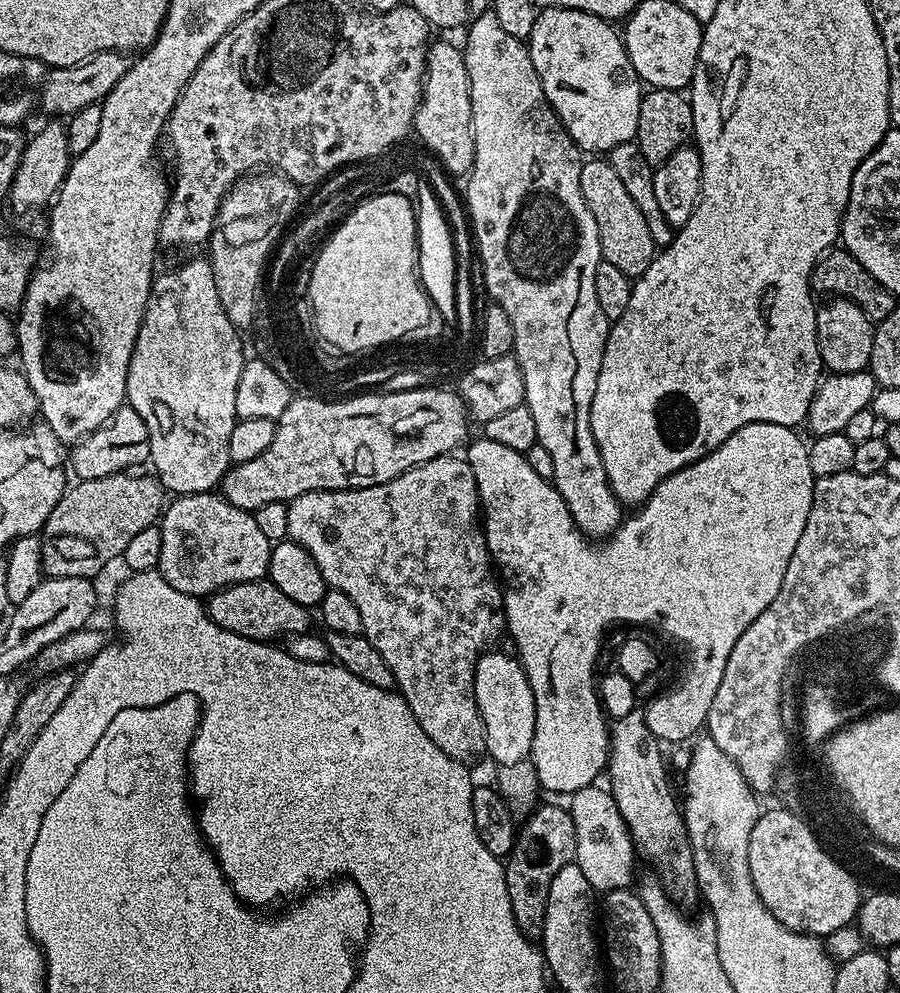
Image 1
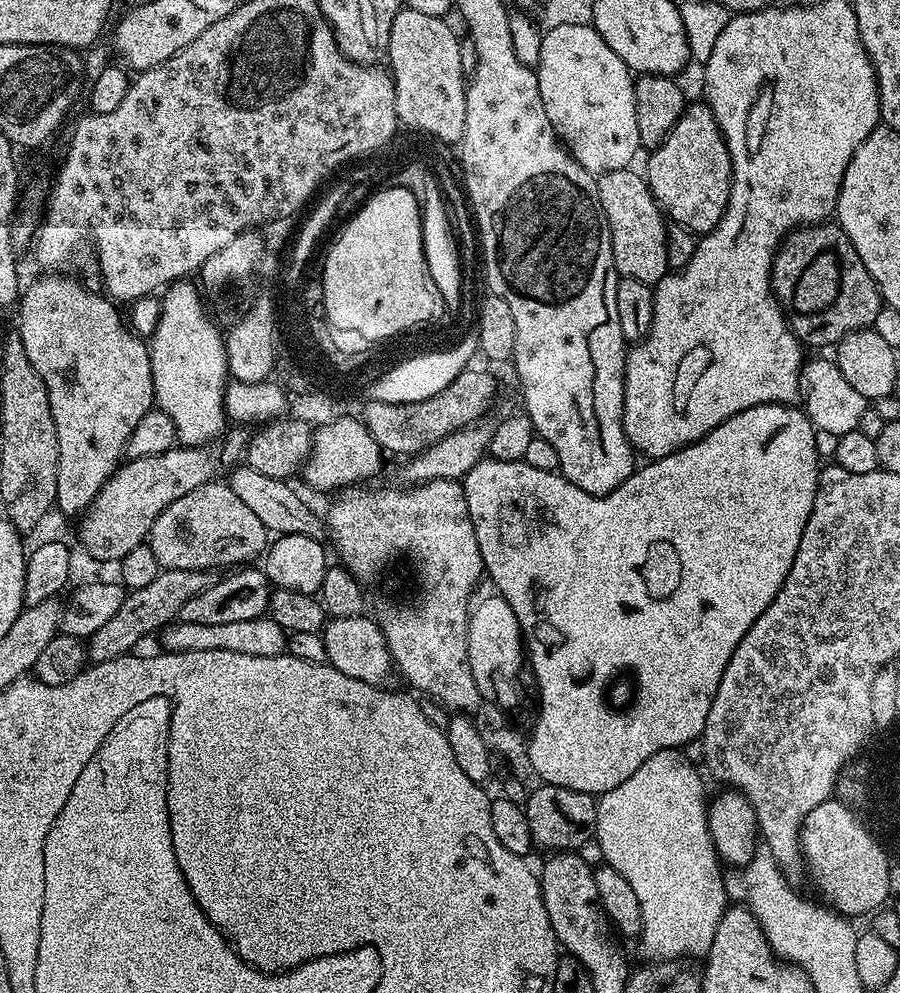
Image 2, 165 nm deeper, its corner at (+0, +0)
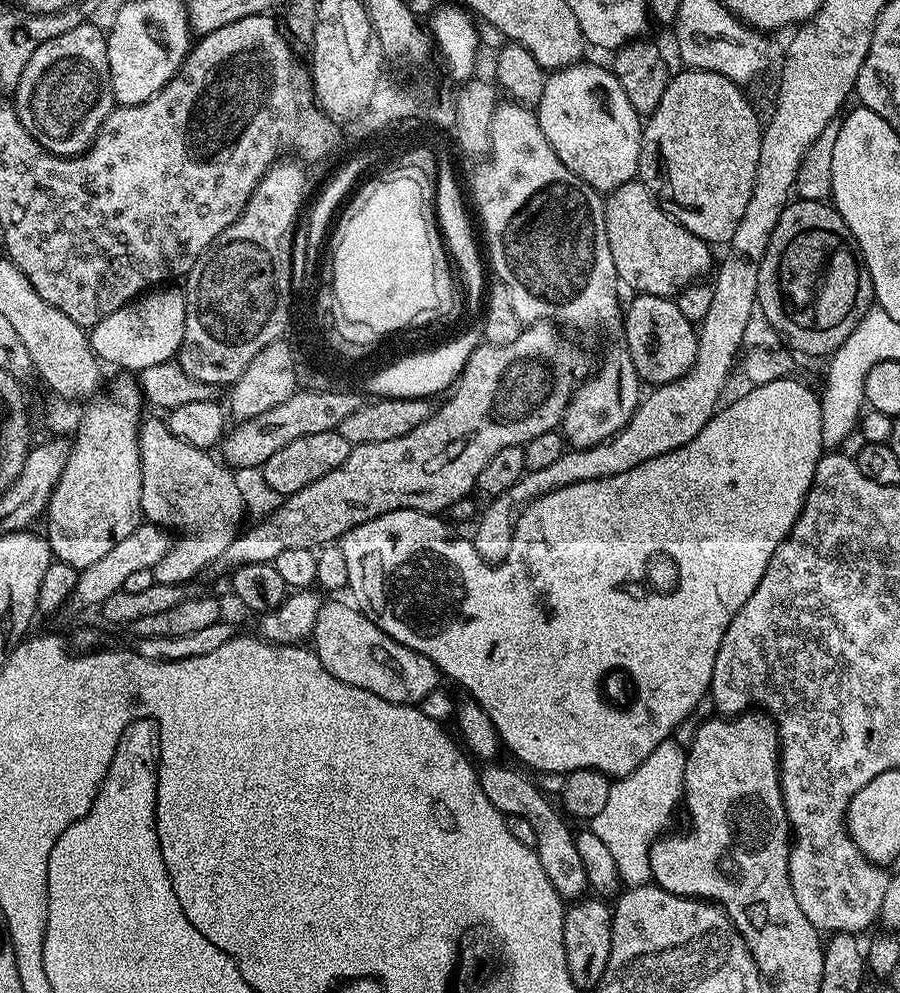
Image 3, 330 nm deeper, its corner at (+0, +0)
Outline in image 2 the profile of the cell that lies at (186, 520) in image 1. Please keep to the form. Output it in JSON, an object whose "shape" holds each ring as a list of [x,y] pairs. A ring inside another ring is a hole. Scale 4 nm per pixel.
{"shape":[[[213,482],[190,490],[178,502],[170,502],[148,532],[147,544],[154,550],[161,569],[217,570],[244,566],[265,555],[270,543],[266,526],[224,482]]]}

